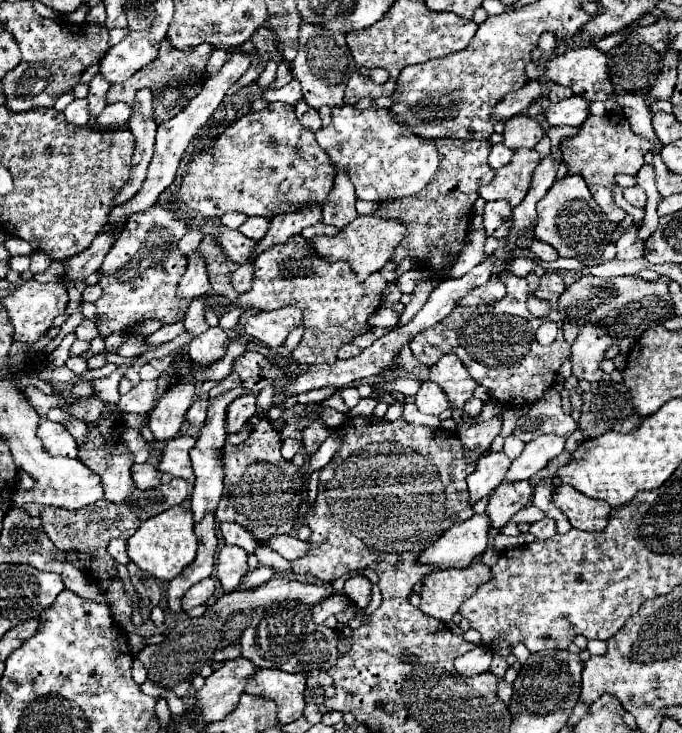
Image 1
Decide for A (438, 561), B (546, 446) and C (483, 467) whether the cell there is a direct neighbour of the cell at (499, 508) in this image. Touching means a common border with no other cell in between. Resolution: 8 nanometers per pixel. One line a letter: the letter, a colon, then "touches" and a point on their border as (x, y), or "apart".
A: touches (488, 519)
B: touches (515, 480)
C: touches (494, 487)

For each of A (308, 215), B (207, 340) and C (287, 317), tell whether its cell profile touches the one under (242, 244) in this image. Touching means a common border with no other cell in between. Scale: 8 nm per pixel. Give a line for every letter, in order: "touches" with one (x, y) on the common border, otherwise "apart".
A: touches (250, 250)
B: apart
C: apart

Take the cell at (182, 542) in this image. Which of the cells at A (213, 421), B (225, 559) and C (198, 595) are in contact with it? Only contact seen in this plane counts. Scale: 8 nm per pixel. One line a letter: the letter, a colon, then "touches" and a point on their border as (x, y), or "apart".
A: touches (192, 515)
B: apart
C: apart

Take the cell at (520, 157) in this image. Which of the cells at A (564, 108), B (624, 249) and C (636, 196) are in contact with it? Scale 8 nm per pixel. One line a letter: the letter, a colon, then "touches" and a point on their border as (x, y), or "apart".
A: apart
B: apart
C: apart

